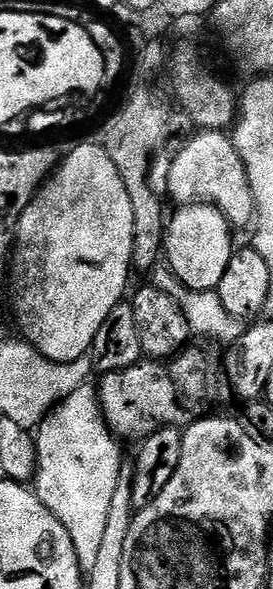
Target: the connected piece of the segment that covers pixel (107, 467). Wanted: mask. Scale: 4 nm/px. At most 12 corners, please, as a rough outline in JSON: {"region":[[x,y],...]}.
{"region":[[86,383],[40,421],[33,491],[97,563],[125,460]]}

